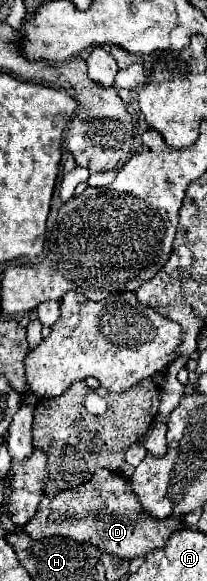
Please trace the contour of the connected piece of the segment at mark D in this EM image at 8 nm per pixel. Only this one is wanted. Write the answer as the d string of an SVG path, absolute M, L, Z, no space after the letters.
M98 469L88 483L76 489L56 493L54 497L44 495L36 515L22 529L32 539L64 535L74 541L78 539L94 543L100 551L118 555L120 559L134 559L150 551L162 549L166 545L166 539L170 539L172 531L186 529L180 519L150 519L146 515L140 515L138 507L138 499L134 497L130 481L126 477L108 469Z

